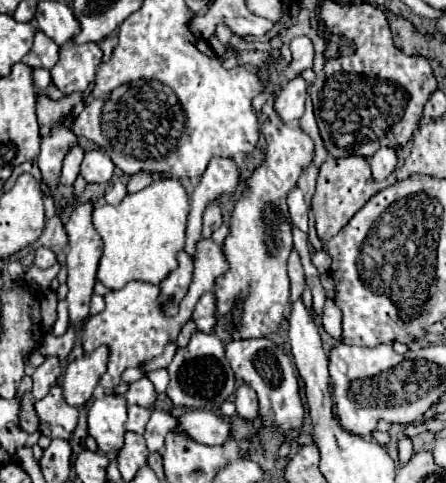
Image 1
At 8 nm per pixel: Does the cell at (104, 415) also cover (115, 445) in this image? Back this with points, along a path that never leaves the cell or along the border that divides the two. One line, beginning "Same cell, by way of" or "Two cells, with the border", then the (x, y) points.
Same cell, by way of (113, 424), (117, 439)

